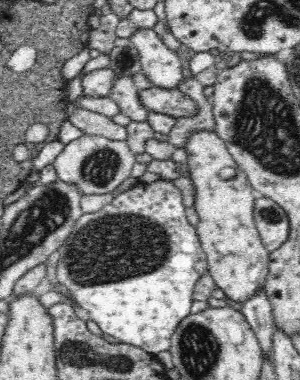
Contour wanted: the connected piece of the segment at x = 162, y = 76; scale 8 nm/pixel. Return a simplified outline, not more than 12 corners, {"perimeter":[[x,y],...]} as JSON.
{"perimeter":[[153,29],[129,39],[141,73],[169,89],[182,81],[181,58]]}

